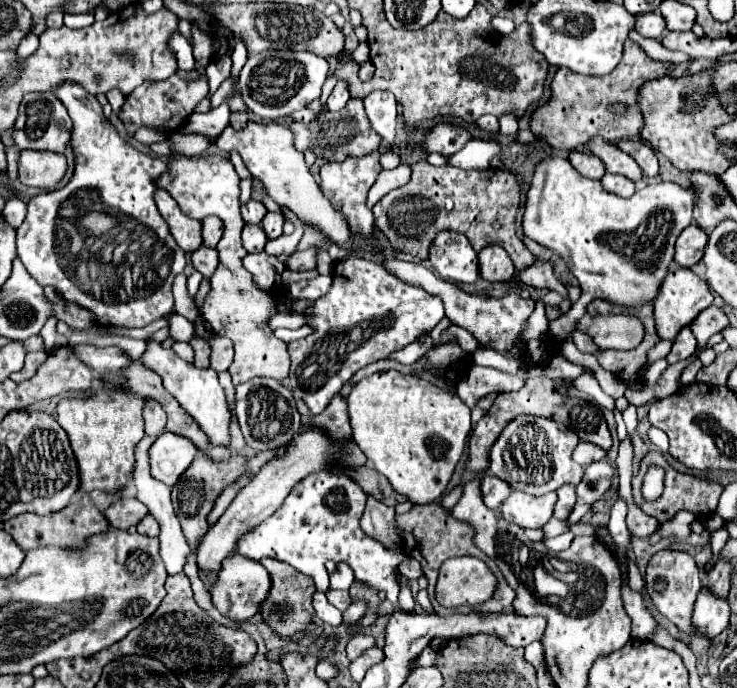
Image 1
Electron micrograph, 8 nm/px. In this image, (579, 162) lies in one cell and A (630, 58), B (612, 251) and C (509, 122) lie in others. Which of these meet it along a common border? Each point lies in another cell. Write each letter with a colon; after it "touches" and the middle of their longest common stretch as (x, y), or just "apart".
A: touches (574, 149)
B: touches (580, 172)
C: apart

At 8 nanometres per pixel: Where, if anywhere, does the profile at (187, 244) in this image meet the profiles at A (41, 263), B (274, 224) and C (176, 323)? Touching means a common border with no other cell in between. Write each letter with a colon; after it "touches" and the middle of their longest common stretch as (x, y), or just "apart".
A: touches (166, 223)
B: apart
C: apart

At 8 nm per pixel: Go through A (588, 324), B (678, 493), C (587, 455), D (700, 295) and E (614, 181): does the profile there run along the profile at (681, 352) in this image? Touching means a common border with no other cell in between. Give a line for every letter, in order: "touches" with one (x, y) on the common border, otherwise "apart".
A: apart
B: apart
C: apart
D: touches (679, 331)
E: apart

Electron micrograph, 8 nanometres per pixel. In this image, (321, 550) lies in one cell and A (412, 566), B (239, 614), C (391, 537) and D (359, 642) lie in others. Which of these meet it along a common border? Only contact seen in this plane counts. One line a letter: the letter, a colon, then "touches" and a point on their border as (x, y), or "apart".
A: touches (397, 567)
B: touches (247, 556)
C: touches (368, 534)
D: apart

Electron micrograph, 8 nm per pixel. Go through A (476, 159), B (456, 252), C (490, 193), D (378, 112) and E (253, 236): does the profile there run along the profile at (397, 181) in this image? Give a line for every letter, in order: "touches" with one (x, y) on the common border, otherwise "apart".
A: apart
B: apart
C: touches (394, 188)
D: apart
E: apart

